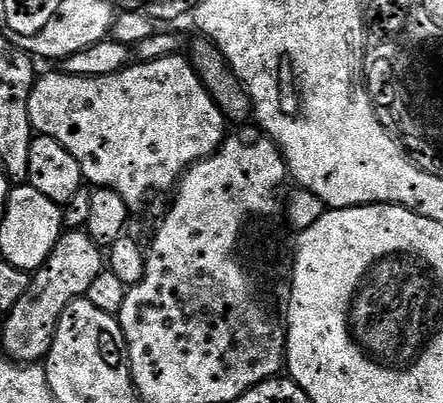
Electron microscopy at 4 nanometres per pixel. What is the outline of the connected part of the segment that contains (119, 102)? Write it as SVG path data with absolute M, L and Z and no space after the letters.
M185 54L160 57L160 61L135 62L108 77L57 74L39 74L35 78L28 101L28 117L35 132L60 141L60 145L76 157L82 178L91 188L107 187L120 193L131 209L138 209L150 191L173 188L193 163L214 154L222 146L222 140L227 138L226 119L220 109L216 109Z

